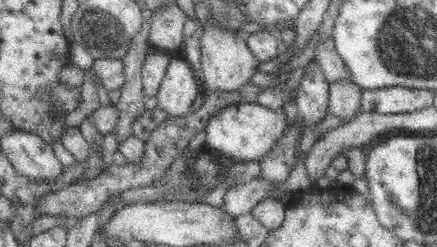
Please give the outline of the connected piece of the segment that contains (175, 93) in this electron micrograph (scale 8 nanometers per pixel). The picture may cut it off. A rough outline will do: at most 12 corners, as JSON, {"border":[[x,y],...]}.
{"border":[[171,59],[155,95],[181,118],[200,92],[188,61]]}

